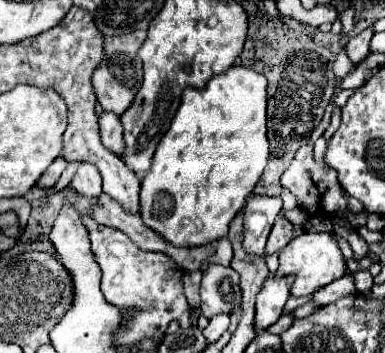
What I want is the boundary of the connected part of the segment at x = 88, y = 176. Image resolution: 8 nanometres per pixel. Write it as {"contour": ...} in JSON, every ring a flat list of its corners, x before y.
{"contour":[[81,163,81,167,77,169,71,187,77,189,77,193,87,195,91,199,97,199,101,195,101,175,97,171,95,165,91,163]]}

